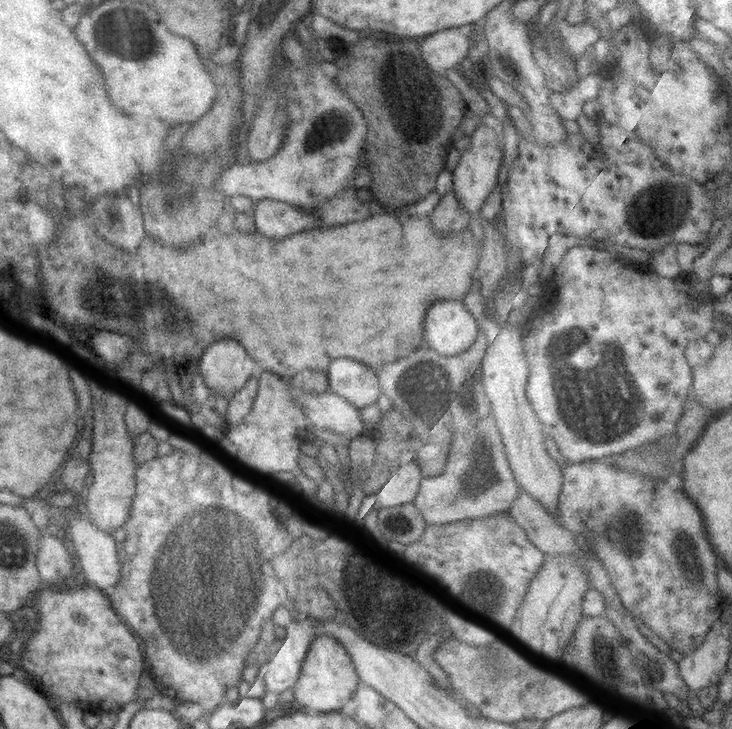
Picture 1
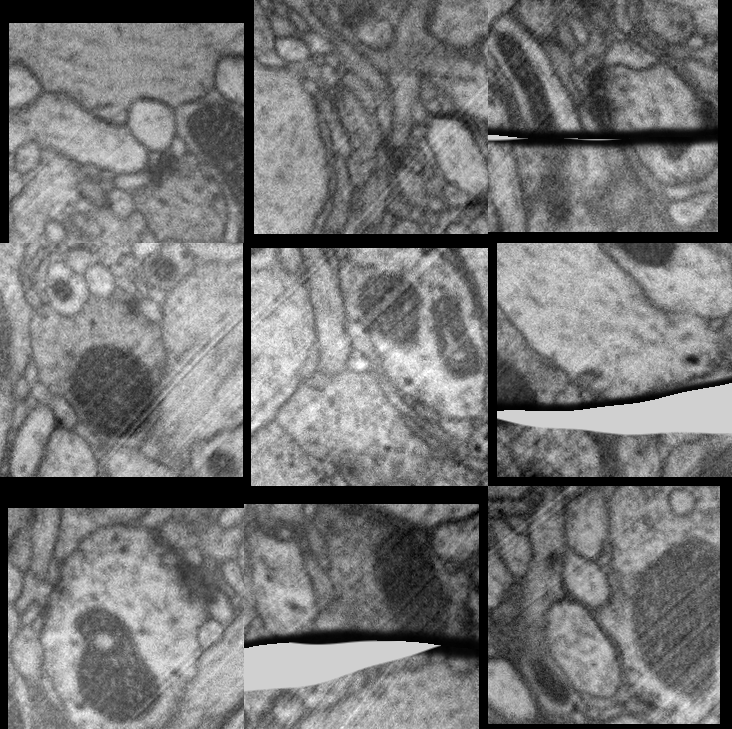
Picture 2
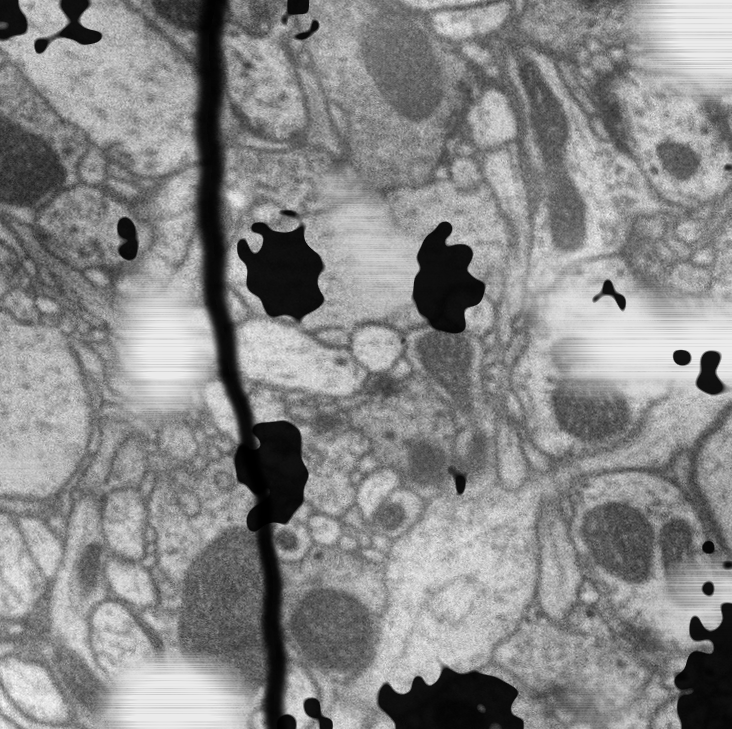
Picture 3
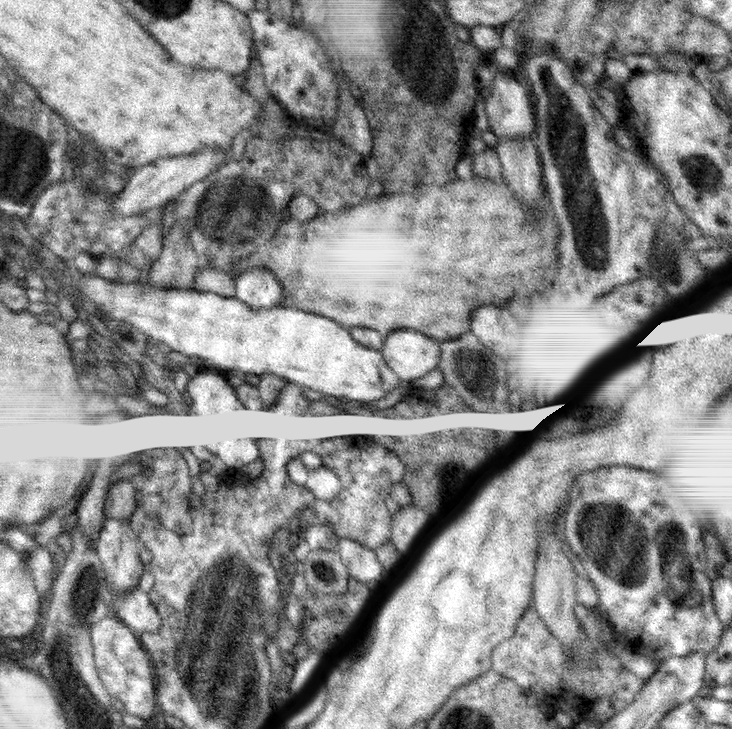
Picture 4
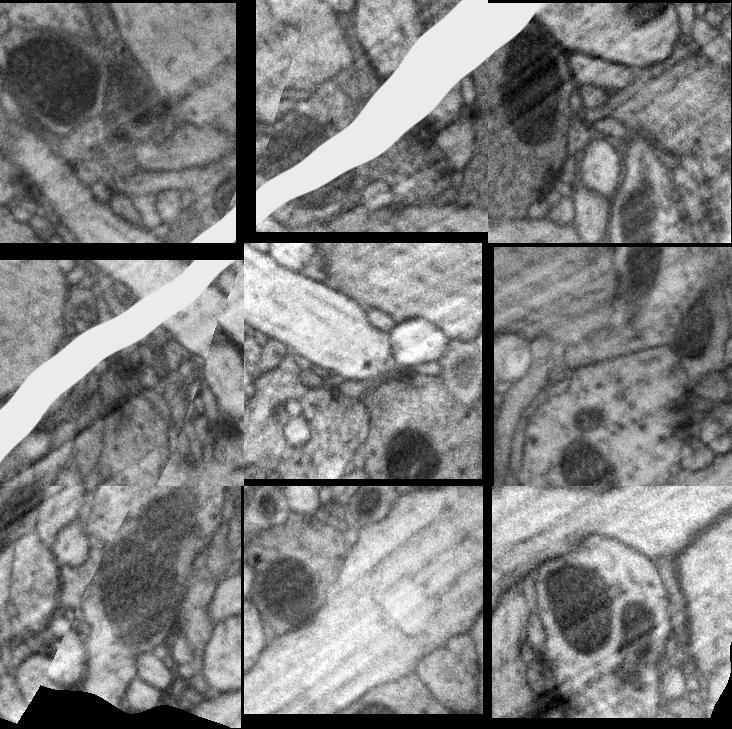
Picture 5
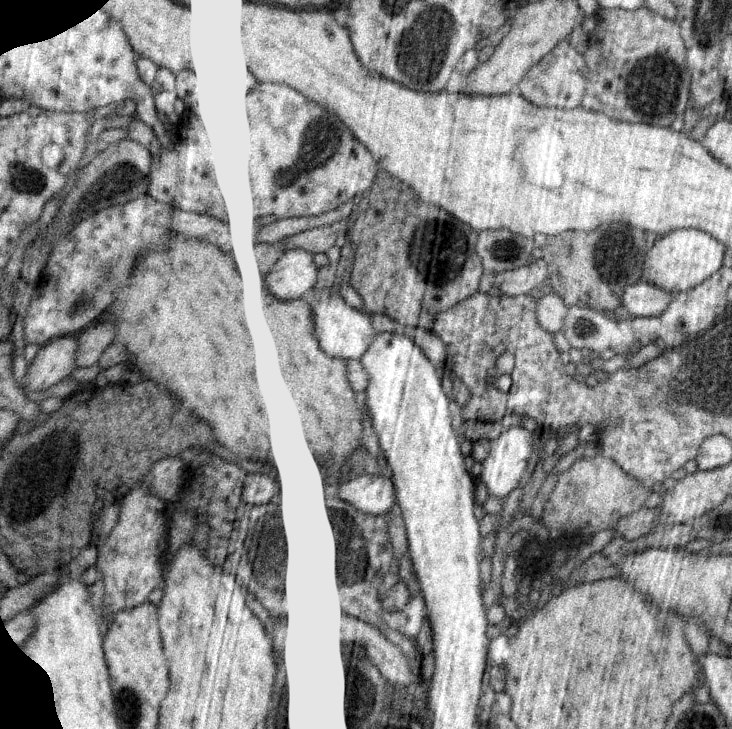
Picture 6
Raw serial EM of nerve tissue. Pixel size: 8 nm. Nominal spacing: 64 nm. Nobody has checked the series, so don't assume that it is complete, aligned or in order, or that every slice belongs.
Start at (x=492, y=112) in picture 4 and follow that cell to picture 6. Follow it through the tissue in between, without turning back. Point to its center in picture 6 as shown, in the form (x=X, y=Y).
(x=54, y=362)

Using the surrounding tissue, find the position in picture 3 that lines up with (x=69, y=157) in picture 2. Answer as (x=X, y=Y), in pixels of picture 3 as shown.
(x=283, y=381)

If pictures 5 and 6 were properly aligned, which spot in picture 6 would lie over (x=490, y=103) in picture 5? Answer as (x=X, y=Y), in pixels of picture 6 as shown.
(x=83, y=491)

